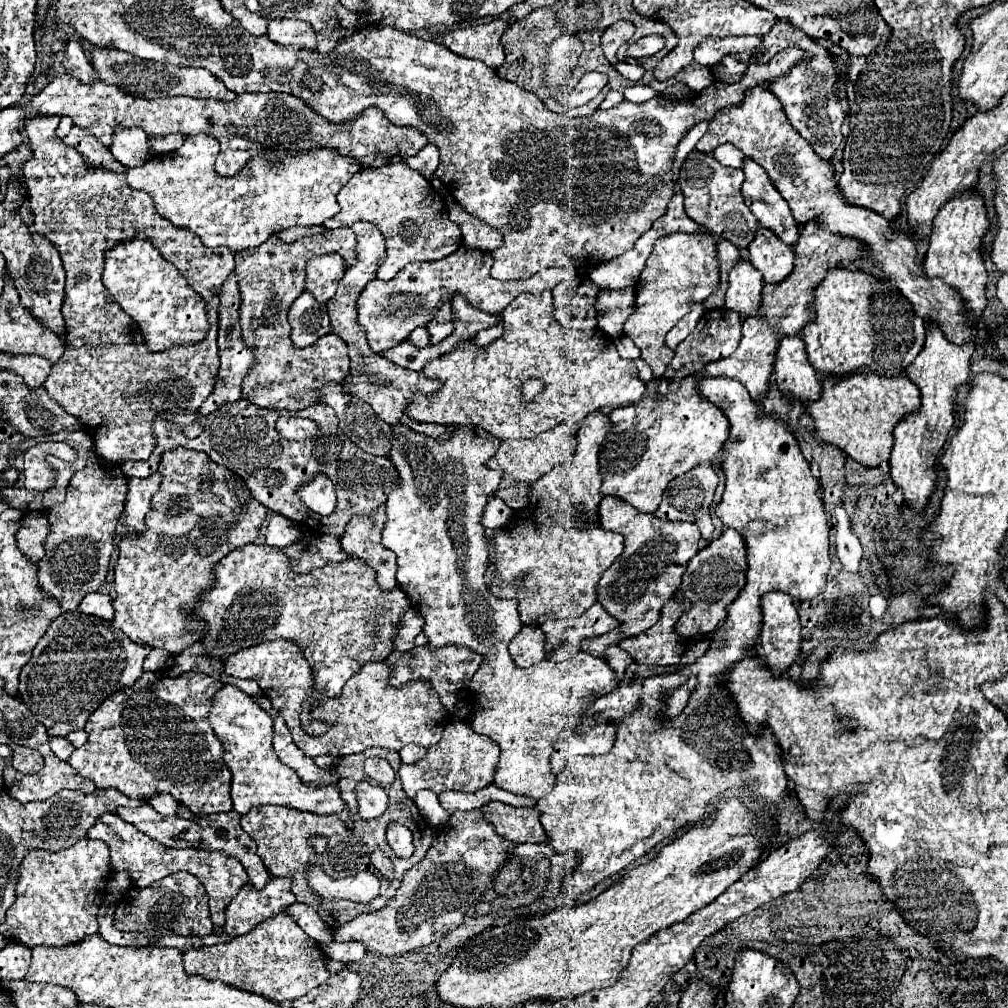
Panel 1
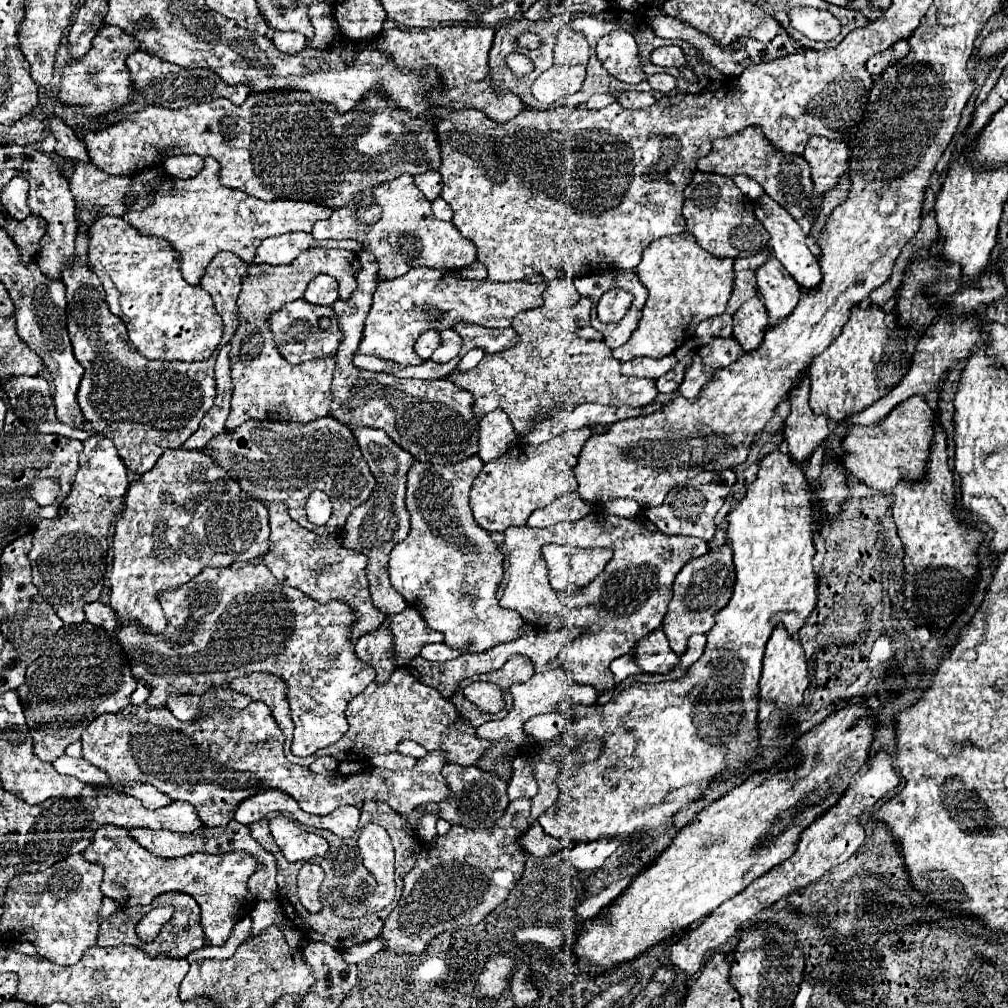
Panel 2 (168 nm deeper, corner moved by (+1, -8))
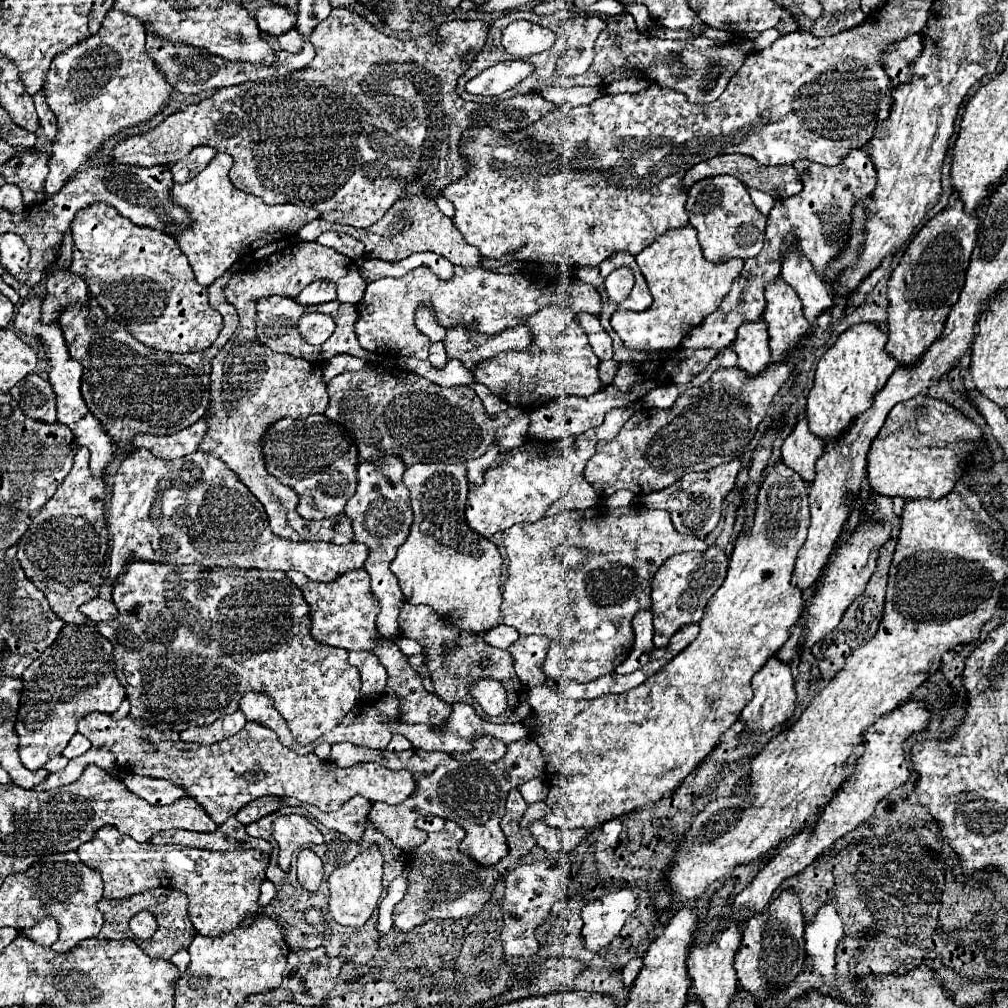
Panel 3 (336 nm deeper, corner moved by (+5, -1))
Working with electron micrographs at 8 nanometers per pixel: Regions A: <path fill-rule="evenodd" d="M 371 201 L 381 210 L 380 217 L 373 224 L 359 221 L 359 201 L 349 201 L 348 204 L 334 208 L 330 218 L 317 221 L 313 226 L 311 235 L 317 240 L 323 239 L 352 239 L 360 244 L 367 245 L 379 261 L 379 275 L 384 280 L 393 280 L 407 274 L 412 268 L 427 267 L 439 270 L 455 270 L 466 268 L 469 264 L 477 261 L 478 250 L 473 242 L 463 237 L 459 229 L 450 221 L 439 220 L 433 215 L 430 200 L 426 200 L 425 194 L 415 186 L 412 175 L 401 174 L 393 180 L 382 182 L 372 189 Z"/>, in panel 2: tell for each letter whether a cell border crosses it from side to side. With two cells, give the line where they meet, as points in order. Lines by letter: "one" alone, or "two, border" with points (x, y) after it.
A: one

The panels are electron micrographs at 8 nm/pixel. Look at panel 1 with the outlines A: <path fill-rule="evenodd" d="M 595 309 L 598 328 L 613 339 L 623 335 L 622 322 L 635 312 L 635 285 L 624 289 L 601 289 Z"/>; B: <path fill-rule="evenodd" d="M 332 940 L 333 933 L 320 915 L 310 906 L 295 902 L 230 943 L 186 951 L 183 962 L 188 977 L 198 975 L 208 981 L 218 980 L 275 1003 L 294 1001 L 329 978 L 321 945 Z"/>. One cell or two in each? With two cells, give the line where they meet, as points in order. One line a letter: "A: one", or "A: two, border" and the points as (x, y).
A: one
B: two, border (284, 912), (302, 928), (320, 945)

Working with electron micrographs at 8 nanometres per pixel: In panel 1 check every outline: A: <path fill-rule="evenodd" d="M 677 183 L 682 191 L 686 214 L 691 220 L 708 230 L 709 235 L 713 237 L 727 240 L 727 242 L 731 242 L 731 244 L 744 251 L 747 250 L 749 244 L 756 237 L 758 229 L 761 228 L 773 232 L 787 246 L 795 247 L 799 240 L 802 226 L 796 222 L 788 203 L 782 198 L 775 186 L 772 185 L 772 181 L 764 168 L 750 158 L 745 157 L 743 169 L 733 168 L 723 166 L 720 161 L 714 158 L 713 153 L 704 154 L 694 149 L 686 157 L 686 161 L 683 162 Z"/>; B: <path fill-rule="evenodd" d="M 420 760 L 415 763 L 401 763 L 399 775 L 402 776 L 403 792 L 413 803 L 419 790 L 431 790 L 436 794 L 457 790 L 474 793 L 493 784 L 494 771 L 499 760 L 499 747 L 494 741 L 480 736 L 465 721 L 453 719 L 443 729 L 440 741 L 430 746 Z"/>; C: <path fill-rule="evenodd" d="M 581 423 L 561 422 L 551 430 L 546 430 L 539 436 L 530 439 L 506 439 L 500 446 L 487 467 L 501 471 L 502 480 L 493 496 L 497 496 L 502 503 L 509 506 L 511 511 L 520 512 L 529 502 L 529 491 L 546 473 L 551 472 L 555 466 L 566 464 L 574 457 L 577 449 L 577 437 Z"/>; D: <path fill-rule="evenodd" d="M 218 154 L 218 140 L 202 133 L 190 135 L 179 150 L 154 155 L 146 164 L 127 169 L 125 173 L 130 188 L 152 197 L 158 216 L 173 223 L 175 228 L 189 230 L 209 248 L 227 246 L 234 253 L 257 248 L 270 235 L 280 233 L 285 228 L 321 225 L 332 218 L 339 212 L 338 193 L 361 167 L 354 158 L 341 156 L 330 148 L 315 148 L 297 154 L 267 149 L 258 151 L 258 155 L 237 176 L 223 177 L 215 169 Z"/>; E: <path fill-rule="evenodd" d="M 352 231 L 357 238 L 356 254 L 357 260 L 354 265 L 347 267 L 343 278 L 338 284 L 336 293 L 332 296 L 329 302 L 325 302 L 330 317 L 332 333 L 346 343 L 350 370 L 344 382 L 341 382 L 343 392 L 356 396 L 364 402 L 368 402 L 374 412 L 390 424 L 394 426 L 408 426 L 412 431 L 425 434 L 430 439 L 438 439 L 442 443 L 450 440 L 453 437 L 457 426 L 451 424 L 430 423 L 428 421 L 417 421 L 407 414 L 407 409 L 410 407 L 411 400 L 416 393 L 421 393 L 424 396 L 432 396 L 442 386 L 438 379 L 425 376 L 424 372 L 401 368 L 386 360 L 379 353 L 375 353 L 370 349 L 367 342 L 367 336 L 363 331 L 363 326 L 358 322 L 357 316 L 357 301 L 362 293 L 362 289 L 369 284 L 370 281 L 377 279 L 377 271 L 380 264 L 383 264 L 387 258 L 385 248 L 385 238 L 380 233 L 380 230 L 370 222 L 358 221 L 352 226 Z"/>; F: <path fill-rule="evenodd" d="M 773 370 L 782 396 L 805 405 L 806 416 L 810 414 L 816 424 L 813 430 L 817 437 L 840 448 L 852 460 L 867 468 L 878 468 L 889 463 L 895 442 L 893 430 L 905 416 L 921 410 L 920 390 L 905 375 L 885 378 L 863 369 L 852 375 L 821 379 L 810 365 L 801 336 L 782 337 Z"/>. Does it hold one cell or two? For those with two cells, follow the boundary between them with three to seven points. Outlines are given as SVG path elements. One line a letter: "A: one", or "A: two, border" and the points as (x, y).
A: two, border (743, 169), (744, 179), (741, 183), (740, 193), (744, 203), (762, 227)
B: one
C: one
D: one
E: one
F: two, border (821, 379), (821, 396), (815, 401), (808, 401), (804, 404)

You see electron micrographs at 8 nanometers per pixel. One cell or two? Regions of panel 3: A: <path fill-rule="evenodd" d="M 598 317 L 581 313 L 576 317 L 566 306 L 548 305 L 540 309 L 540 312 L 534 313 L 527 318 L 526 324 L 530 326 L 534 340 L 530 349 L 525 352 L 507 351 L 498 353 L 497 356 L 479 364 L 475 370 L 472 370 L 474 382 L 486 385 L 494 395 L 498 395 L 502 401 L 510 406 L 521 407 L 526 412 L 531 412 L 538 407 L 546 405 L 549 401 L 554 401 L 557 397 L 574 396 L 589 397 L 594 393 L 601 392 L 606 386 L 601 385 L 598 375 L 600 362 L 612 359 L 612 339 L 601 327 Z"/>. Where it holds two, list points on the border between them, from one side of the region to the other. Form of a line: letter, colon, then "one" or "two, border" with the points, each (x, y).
A: two, border (577, 317), (578, 324), (583, 329), (590, 348), (600, 361)

